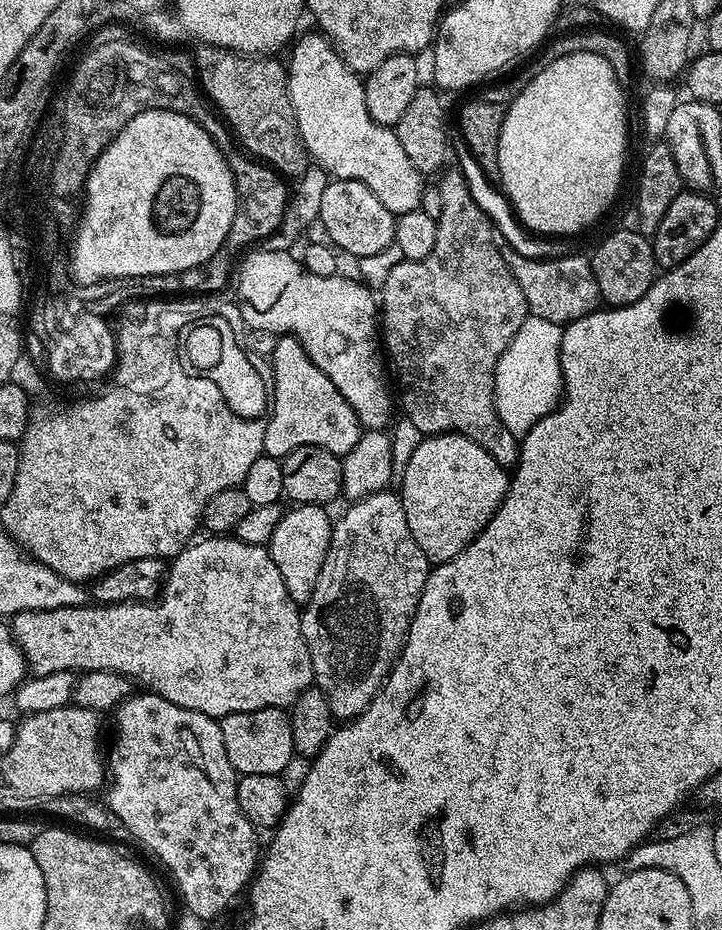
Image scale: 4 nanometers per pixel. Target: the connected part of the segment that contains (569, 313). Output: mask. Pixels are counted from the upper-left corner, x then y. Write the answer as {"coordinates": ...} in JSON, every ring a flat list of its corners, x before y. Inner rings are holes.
{"coordinates":[[508,250,504,252,504,261,508,269,514,274,522,294,526,298,526,306,531,315,546,318,558,325,565,325,571,320,577,320,587,312,597,311,601,303,598,284,592,273,592,266,587,255,553,256,551,258,537,258,523,256]]}

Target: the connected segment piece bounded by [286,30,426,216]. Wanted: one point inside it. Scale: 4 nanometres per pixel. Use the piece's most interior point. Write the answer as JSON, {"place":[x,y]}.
{"place":[335,127]}

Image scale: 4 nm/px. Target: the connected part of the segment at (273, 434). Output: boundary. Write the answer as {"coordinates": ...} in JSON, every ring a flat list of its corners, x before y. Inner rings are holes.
{"coordinates":[[292,336,275,341,270,355,270,411,264,431,264,455,283,458,298,446,322,446,345,454,355,446,362,431,356,411,306,354]]}

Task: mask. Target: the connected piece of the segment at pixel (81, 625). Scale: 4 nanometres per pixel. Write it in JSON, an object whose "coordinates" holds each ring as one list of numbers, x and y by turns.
{"coordinates":[[216,534,212,540,200,540,189,543,188,547,167,565,163,589,155,602,117,602,107,606,77,606,74,608,55,608,54,610,38,610,37,612,18,612,10,620,10,635,15,647,20,649,27,671,32,676,45,676,55,672,123,672,133,678,149,676,148,684,155,695,166,698,186,710,198,710,213,718,253,712,263,708,287,709,308,688,313,687,312,663,308,647,300,625,301,609,288,596,286,582,282,582,282,574,278,574,278,566,274,566,274,558,263,544,251,544,236,539,232,534]]}

